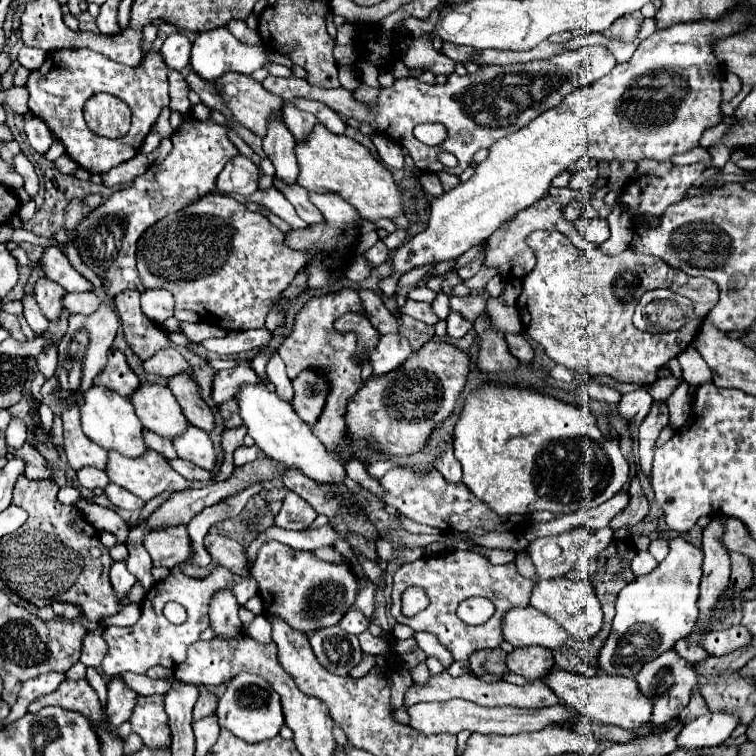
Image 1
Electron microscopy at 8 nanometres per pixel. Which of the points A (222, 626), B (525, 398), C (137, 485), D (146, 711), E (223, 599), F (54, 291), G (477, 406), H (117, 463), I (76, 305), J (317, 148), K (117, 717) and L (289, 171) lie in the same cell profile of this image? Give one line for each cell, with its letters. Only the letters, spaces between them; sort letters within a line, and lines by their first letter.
A E
B G
C H
D
F
I
J
K
L

